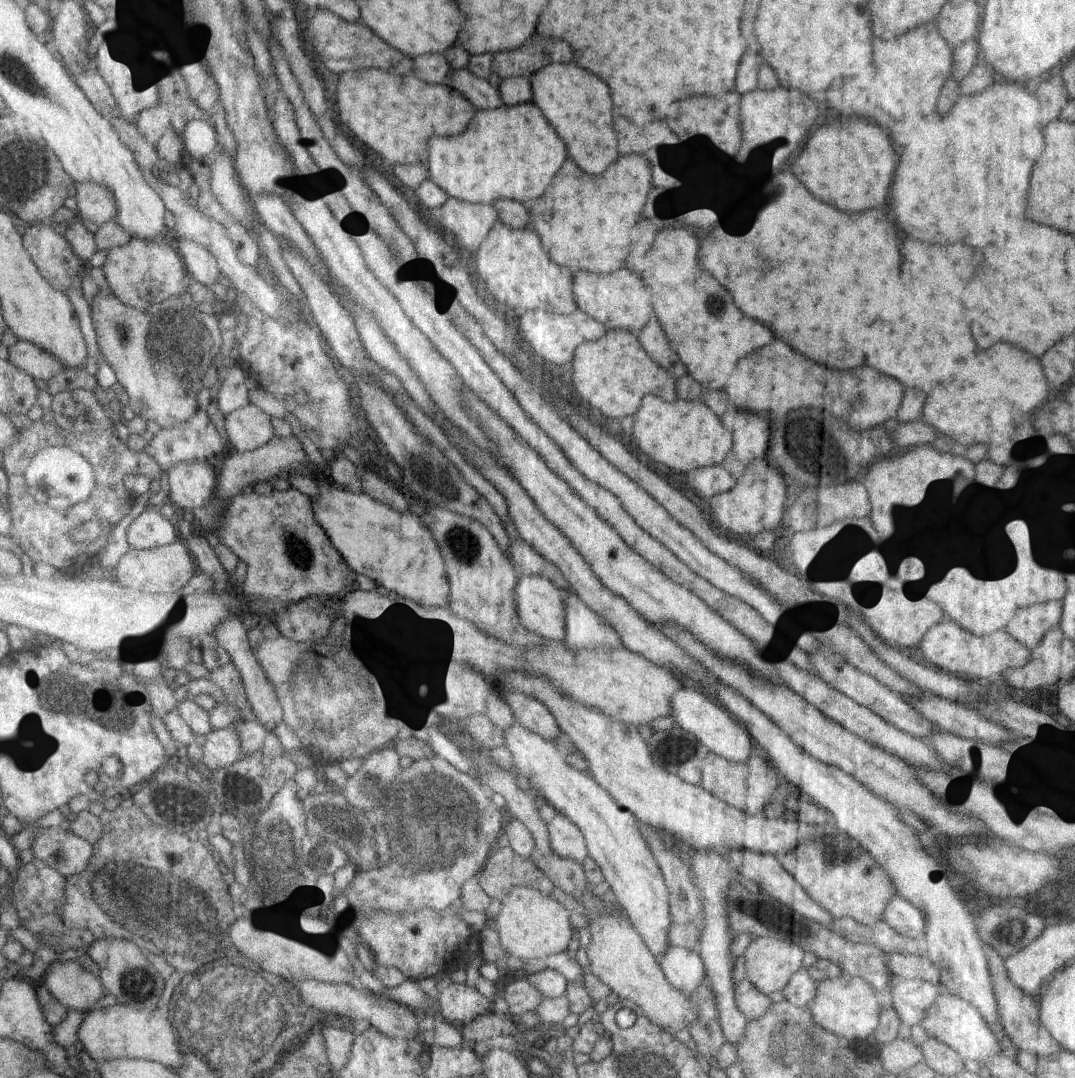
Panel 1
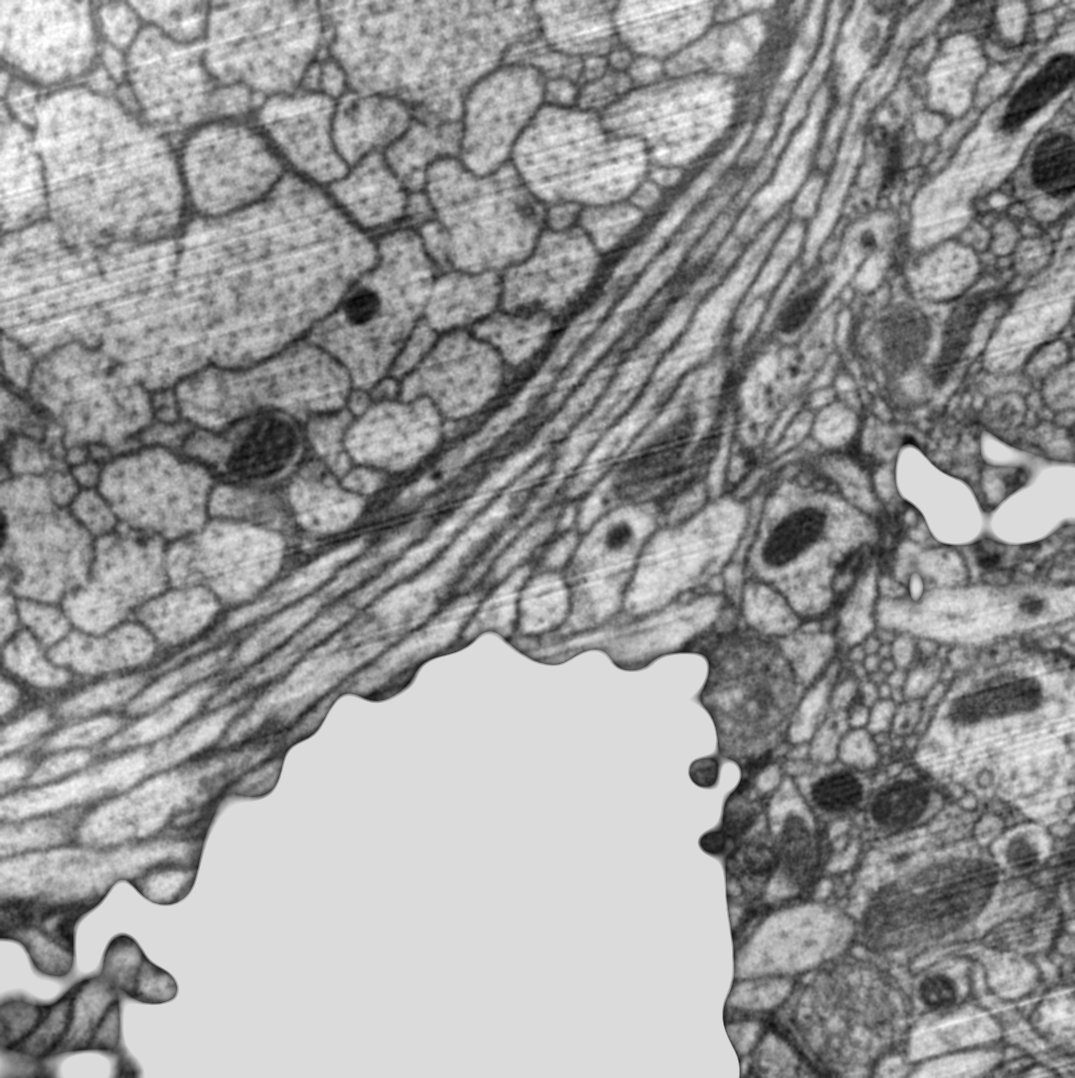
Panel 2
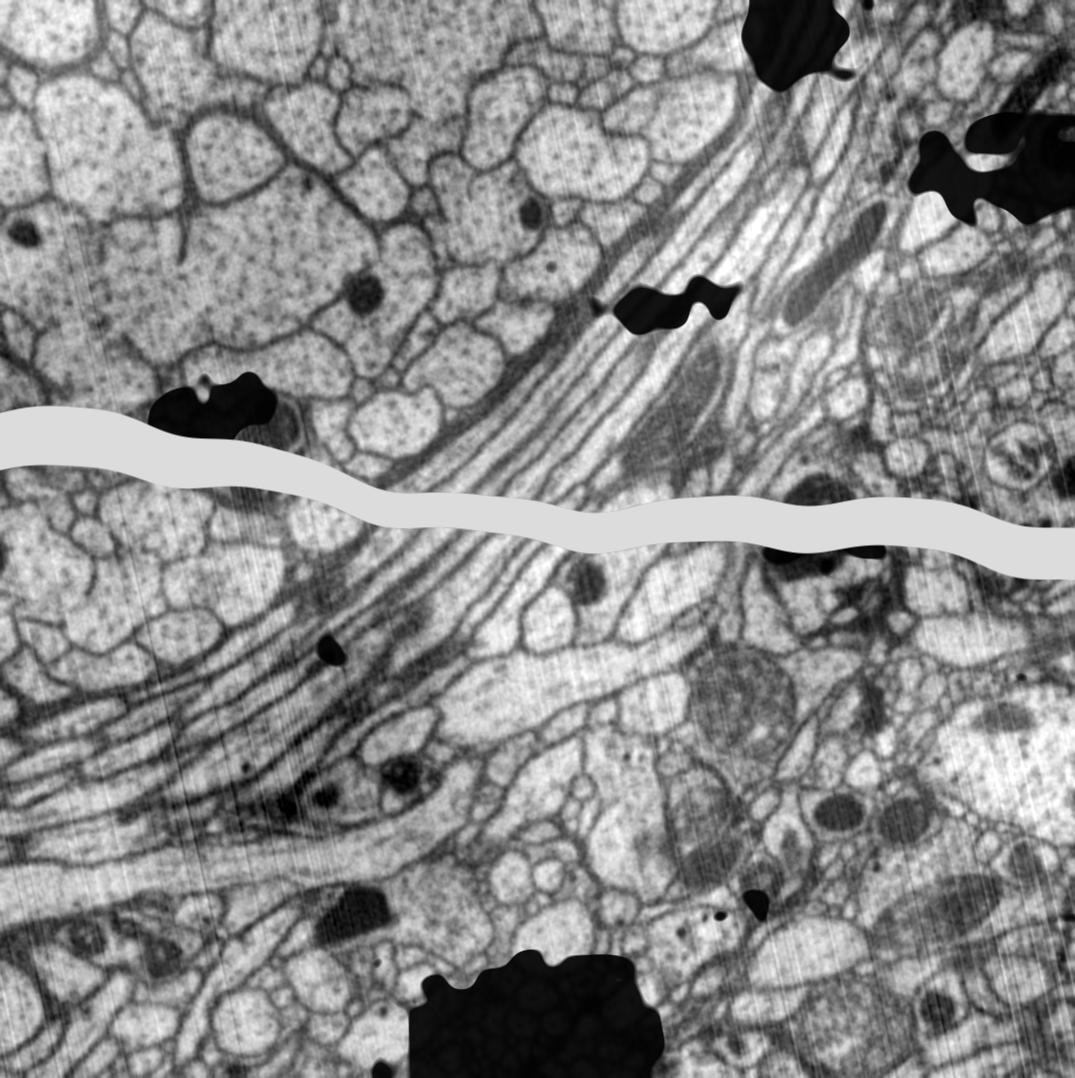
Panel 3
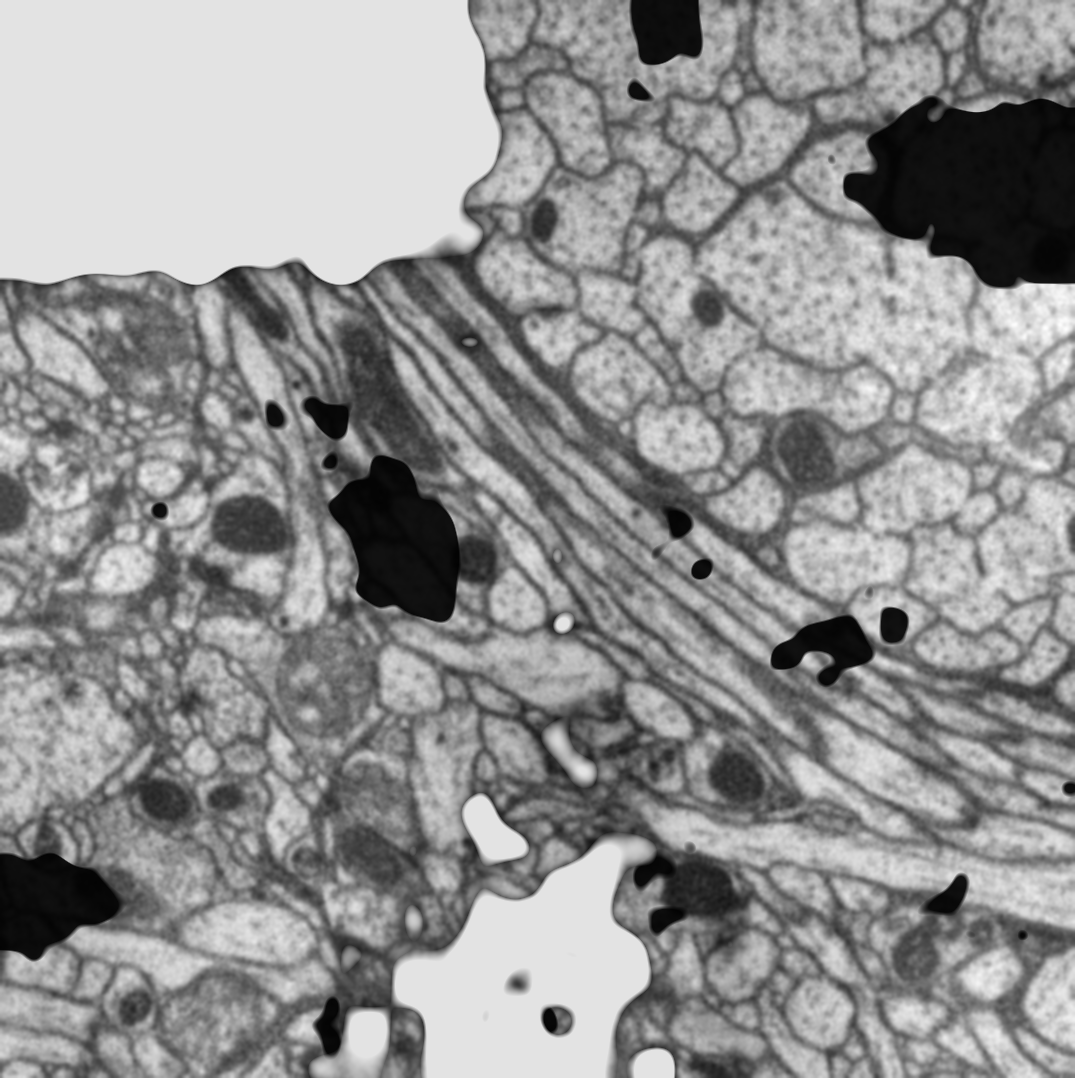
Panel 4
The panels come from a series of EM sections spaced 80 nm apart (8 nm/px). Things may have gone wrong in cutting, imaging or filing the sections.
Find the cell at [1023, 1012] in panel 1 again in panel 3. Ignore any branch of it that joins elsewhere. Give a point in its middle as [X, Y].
[25, 1059]

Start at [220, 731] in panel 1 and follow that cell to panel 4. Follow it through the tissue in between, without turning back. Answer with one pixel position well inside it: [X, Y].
[200, 758]

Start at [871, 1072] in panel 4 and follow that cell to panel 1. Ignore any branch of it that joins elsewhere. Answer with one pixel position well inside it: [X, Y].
[897, 1055]

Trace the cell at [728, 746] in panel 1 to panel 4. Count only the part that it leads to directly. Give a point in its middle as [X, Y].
[651, 709]

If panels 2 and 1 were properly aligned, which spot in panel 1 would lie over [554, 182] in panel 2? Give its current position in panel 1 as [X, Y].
[520, 182]

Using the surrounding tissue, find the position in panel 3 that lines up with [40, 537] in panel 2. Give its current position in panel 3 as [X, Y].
[38, 561]

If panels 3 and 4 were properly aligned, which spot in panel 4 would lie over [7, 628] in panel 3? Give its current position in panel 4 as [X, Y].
[1065, 607]

